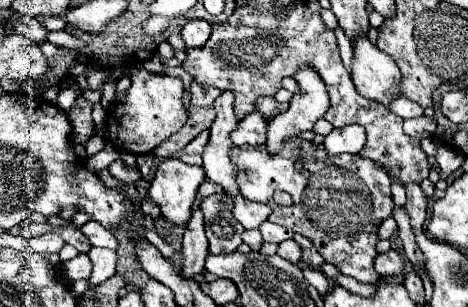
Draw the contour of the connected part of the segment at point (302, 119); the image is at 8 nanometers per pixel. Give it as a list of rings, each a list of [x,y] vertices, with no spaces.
[[[301,67],[293,77],[299,81],[301,93],[293,95],[293,99],[291,99],[291,103],[289,103],[289,109],[287,109],[285,113],[281,113],[281,115],[277,115],[277,117],[273,117],[273,119],[269,121],[269,127],[267,127],[267,143],[265,143],[269,155],[277,155],[287,139],[297,137],[297,135],[303,133],[303,131],[311,131],[313,125],[315,125],[315,121],[321,119],[321,117],[325,115],[325,111],[329,109],[327,89],[325,89],[325,85],[323,85],[321,77],[319,77],[311,67]]]

